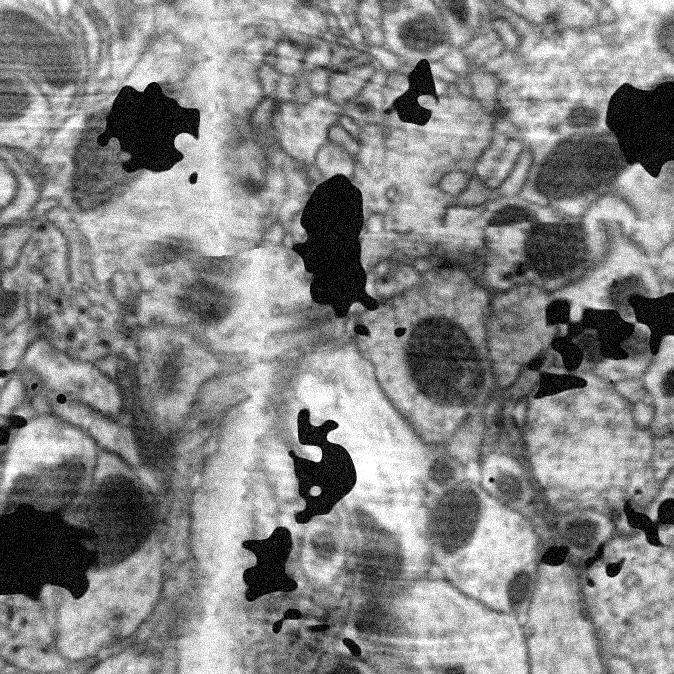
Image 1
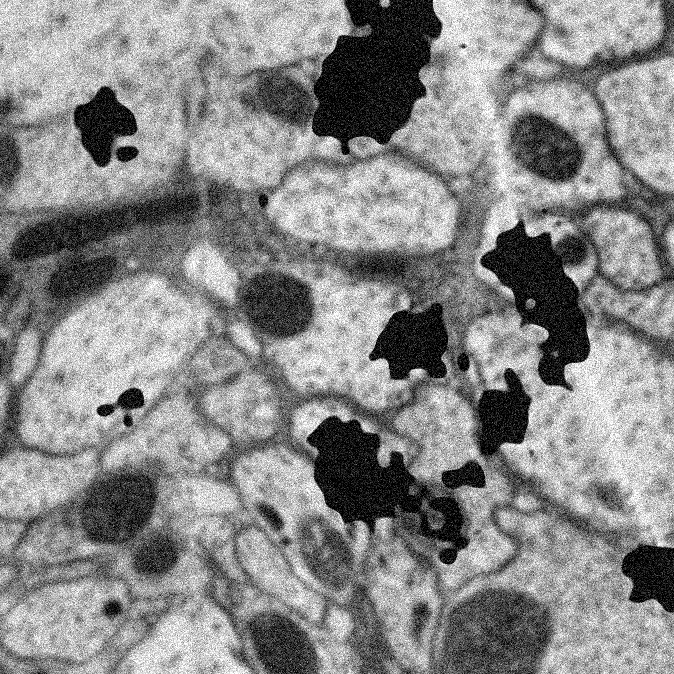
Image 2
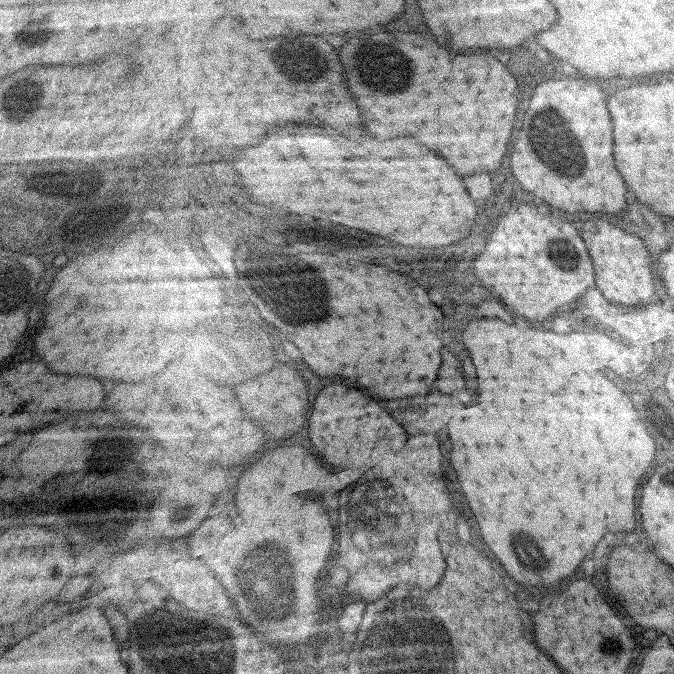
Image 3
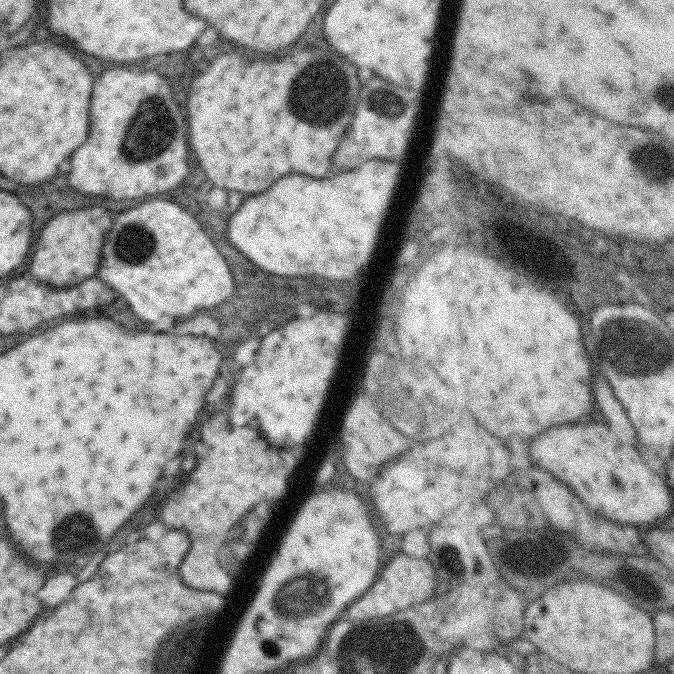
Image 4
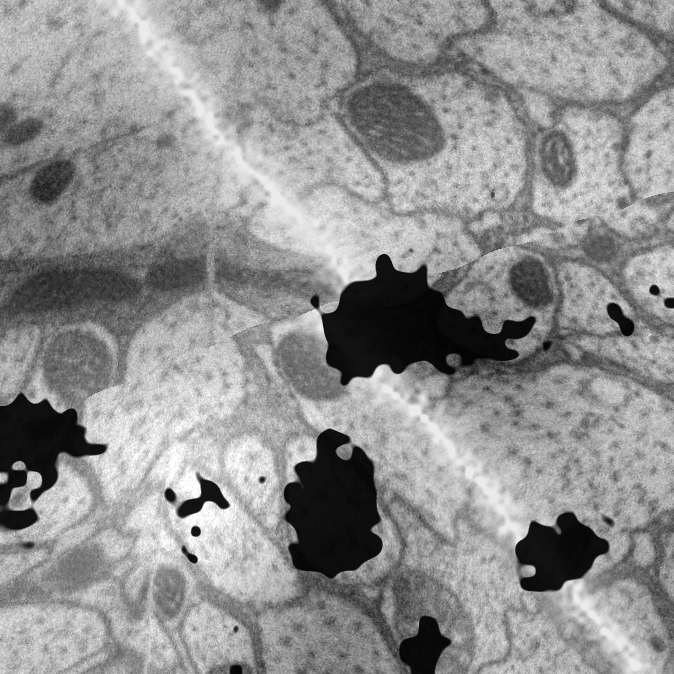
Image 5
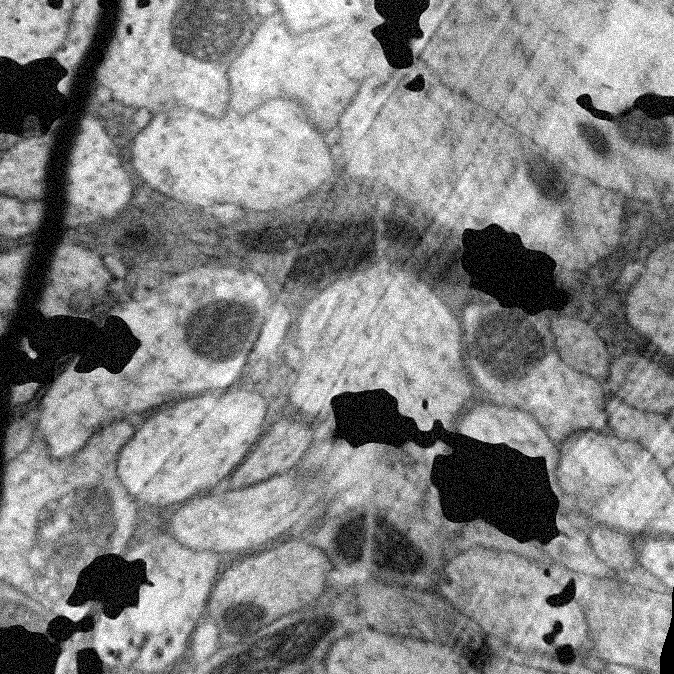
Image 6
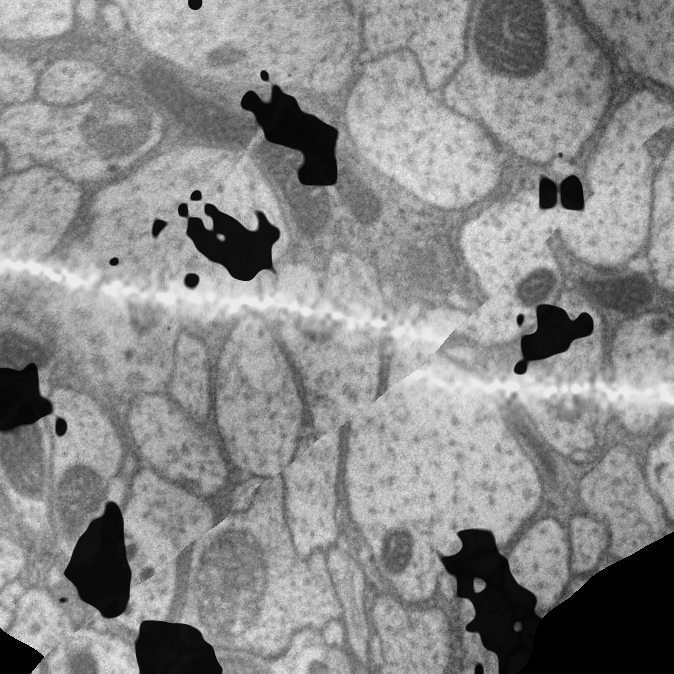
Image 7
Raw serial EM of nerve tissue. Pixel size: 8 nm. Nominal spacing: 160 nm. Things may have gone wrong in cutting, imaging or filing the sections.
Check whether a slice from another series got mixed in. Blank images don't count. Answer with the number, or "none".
1

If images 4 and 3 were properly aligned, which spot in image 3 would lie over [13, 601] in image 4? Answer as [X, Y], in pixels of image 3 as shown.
[565, 627]

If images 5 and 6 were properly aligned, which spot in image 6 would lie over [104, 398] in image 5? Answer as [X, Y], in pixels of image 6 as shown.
[448, 343]

